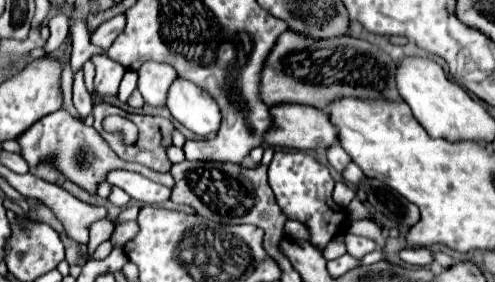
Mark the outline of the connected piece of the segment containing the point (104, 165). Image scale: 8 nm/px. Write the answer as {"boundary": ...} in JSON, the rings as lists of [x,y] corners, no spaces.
{"boundary":[[[60,109],[46,117],[42,117],[36,125],[32,125],[24,135],[18,137],[18,143],[22,145],[22,157],[28,161],[30,167],[38,167],[40,163],[50,163],[56,167],[66,179],[76,183],[78,187],[86,189],[90,195],[96,195],[98,183],[106,181],[110,169],[128,169],[134,173],[140,173],[156,183],[162,183],[166,187],[174,185],[174,177],[170,173],[156,173],[150,171],[144,165],[138,163],[126,163],[122,161],[108,145],[108,141],[90,125],[86,125],[82,119],[70,115],[68,111]]]}

